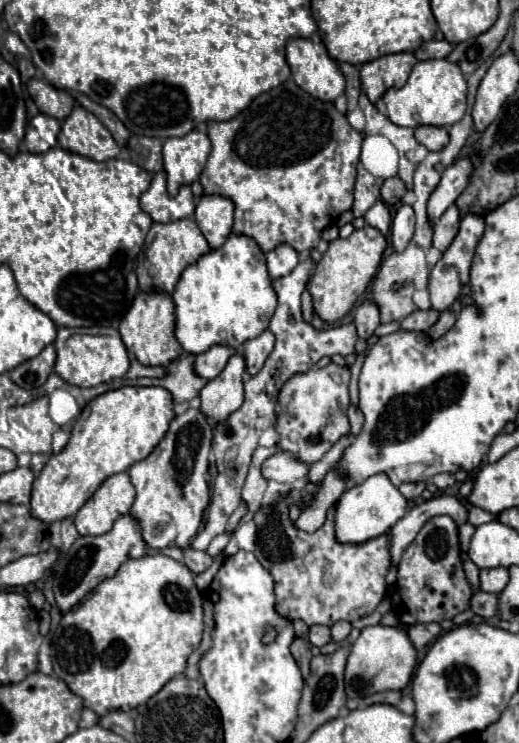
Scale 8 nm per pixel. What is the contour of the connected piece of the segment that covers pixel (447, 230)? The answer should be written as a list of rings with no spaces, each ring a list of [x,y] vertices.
[[[450,206],[442,218],[434,224],[434,238],[432,238],[432,246],[438,248],[440,252],[444,252],[452,240],[456,238],[458,234],[458,228],[460,228],[460,214],[456,214],[456,206]]]

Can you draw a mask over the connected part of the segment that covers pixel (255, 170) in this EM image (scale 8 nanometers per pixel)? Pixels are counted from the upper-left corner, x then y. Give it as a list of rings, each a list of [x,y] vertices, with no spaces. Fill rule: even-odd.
[[[290,78],[284,84],[260,94],[232,120],[208,122],[212,152],[200,176],[204,194],[220,194],[234,202],[234,232],[252,236],[268,252],[278,244],[290,244],[296,252],[310,250],[318,244],[326,226],[352,208],[356,166],[364,136],[354,130],[346,114],[338,112],[332,102],[318,100],[300,90]]]

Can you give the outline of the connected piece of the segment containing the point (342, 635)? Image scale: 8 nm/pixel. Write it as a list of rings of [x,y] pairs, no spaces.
[[[336,622],[336,624],[332,626],[332,640],[334,640],[334,642],[346,640],[346,636],[350,634],[350,630],[352,630],[350,622]]]

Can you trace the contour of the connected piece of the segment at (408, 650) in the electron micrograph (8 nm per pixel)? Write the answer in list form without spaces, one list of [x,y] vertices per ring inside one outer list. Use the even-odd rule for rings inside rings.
[[[368,626],[362,628],[358,640],[352,644],[348,664],[346,664],[346,696],[364,698],[384,690],[402,690],[414,672],[416,648],[412,646],[406,630],[390,626]]]

